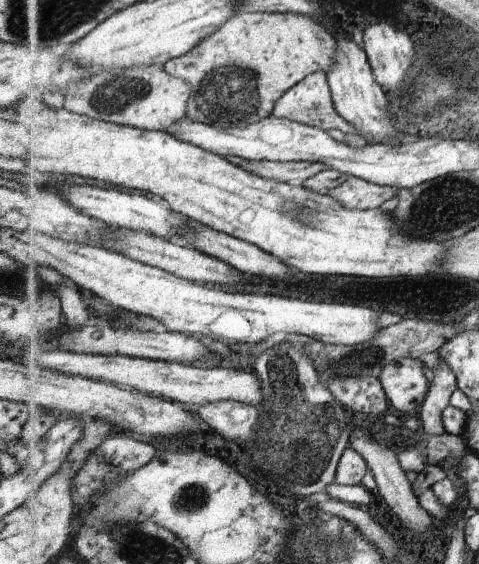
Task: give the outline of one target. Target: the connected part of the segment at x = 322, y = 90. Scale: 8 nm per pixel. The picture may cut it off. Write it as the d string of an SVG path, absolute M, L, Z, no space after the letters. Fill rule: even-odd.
M317 71L313 75L299 82L295 87L291 87L289 91L275 104L273 113L280 118L287 118L293 121L307 124L313 127L321 128L326 132L329 129L339 129L345 134L360 133L355 125L351 125L347 119L339 115L334 104L333 94L329 89L328 75L326 72Z

